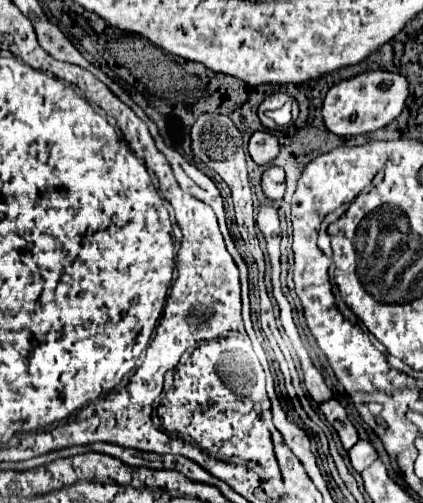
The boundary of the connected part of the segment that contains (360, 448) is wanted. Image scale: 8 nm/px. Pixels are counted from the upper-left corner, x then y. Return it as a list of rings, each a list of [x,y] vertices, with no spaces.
[[[359,441],[351,451],[349,451],[349,459],[351,459],[351,465],[357,473],[363,473],[375,459],[377,459],[377,453],[375,449],[371,447],[369,441]]]

